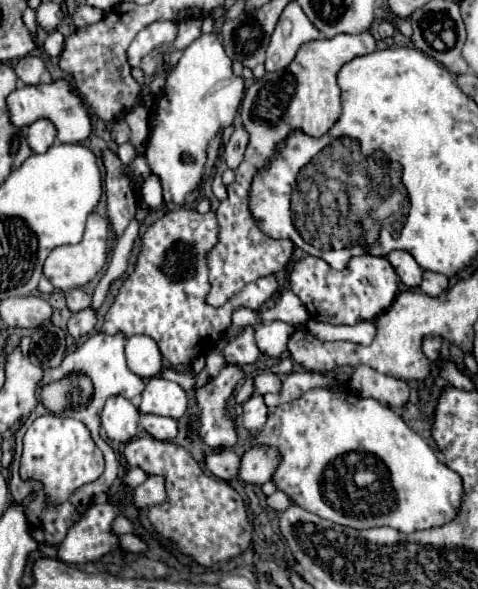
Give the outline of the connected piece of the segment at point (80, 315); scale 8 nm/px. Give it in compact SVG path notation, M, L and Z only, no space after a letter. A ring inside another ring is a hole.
M84 309L84 311L78 311L74 313L70 319L68 319L68 333L78 341L80 337L88 335L96 325L96 313L92 309Z

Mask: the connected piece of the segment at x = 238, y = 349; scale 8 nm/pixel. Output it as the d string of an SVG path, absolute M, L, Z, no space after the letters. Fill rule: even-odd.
M250 325L250 327L244 327L242 333L238 333L236 337L232 337L224 349L222 349L222 355L226 359L226 363L234 363L234 365L252 365L260 351L256 347L256 341L254 341L254 329L256 325Z

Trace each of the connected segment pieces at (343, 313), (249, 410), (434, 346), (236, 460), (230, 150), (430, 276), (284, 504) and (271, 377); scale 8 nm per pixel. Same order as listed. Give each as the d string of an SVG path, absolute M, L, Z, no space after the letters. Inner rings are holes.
M308 255L294 263L290 287L306 305L310 319L332 325L356 325L358 321L376 319L376 315L392 305L398 293L398 279L386 257L352 257L344 270L334 271L326 261Z
M254 393L254 395L244 403L242 425L244 425L252 435L256 435L256 433L262 431L262 427L264 427L264 423L266 423L266 413L268 413L268 409L266 409L266 405L264 405L264 401L262 401L262 395L256 395L256 393Z
M426 339L422 349L424 349L424 353L426 353L426 357L428 357L430 361L438 361L438 357L440 357L440 347L442 347L440 339Z
M232 449L214 451L206 457L206 467L218 479L236 481L238 479L238 469L240 469L240 455L236 455Z
M236 123L236 129L234 129L228 145L224 147L224 161L226 161L228 169L234 171L242 163L246 145L248 145L248 133L244 131L244 127L240 123Z
M424 271L420 289L422 289L426 295L438 297L440 293L446 291L446 287L448 287L448 277L446 277L446 275L440 275L440 273L434 273L434 271Z
M276 491L274 495L268 497L268 505L270 505L272 509L276 509L276 511L284 511L284 509L288 509L290 503L292 503L292 501L288 499L288 495L286 495L284 491Z
M264 373L264 375L258 375L256 377L256 391L258 393L280 393L282 389L282 381L278 375L274 373Z

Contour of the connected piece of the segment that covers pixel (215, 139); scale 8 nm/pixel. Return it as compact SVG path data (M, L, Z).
M214 33L200 35L184 49L184 55L180 57L178 65L172 69L172 73L166 79L166 87L156 97L156 107L150 117L150 135L146 141L144 157L148 159L150 171L158 175L162 181L166 203L184 205L186 197L198 191L204 171L210 165L214 165L216 151L222 143L222 129L234 123L234 117L240 109L240 101L244 97L244 79L232 73L230 63L232 63L230 57L226 55L220 39Z

